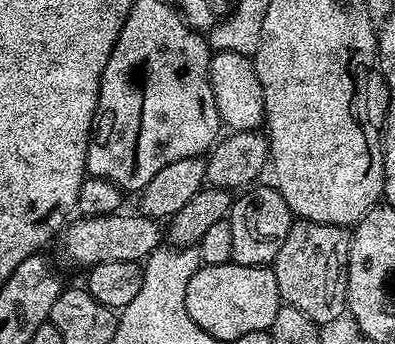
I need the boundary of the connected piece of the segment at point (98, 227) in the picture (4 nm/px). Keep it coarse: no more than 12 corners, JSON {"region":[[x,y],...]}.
{"region":[[128,211],[65,224],[72,265],[143,262],[162,245],[159,220]]}

